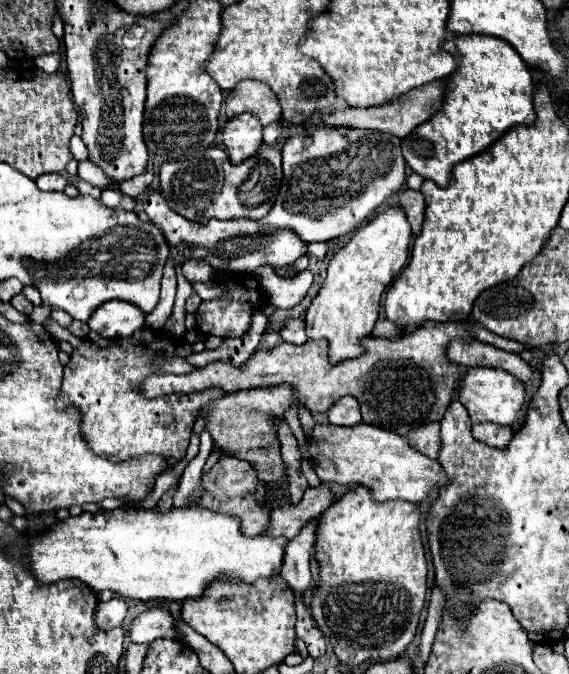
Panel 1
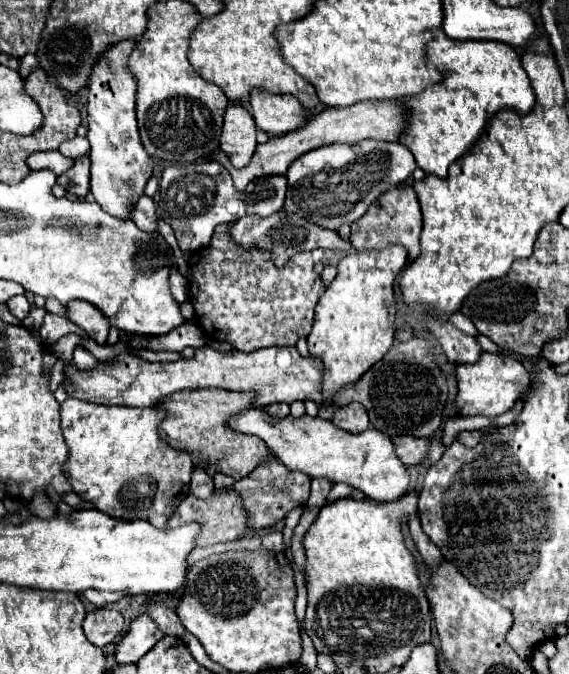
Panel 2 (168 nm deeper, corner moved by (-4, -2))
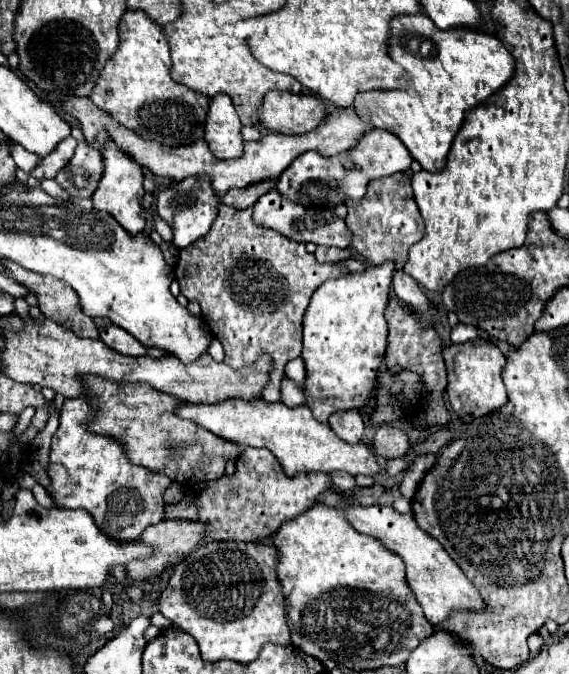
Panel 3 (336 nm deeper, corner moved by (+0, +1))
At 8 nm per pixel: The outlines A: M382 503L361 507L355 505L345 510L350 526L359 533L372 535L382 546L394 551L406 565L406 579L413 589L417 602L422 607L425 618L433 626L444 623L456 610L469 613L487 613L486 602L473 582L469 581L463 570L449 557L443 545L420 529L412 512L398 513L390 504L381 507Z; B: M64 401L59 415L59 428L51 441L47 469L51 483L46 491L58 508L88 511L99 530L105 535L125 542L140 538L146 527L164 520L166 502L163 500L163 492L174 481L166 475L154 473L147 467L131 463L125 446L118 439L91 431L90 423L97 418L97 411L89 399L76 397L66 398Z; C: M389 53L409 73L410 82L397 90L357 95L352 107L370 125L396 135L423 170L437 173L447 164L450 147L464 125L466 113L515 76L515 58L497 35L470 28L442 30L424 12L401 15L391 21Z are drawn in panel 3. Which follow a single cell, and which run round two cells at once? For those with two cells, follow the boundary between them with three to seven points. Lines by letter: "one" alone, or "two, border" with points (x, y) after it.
A: one
B: one
C: one

